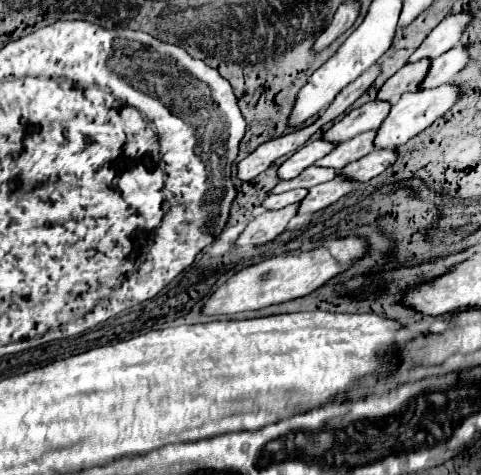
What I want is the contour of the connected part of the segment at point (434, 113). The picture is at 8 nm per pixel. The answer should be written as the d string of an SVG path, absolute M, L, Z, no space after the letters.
M451 83L439 85L435 89L425 89L425 91L415 91L415 93L403 93L399 97L399 101L391 105L389 115L385 117L383 125L377 129L375 147L379 147L379 149L393 149L393 147L399 147L399 145L407 143L411 137L415 137L417 133L421 133L423 129L427 129L435 119L439 119L459 99L459 95L461 95L459 87L455 87Z

